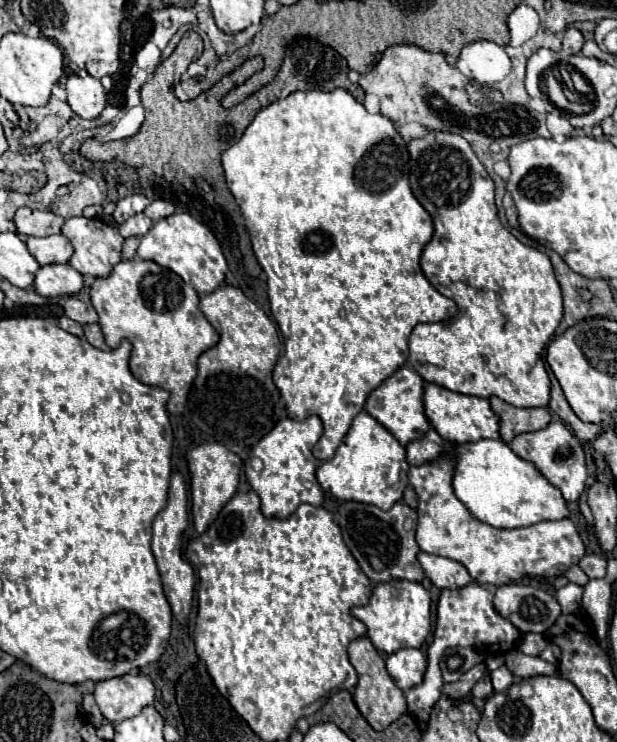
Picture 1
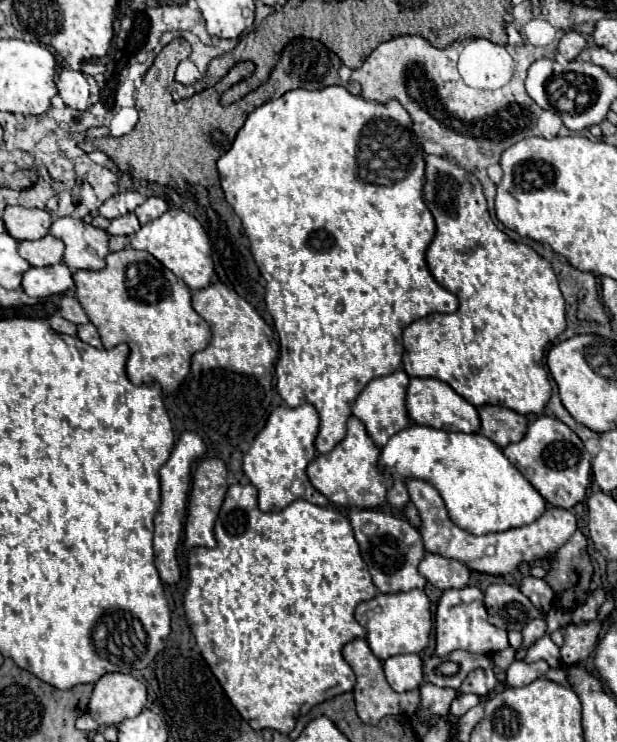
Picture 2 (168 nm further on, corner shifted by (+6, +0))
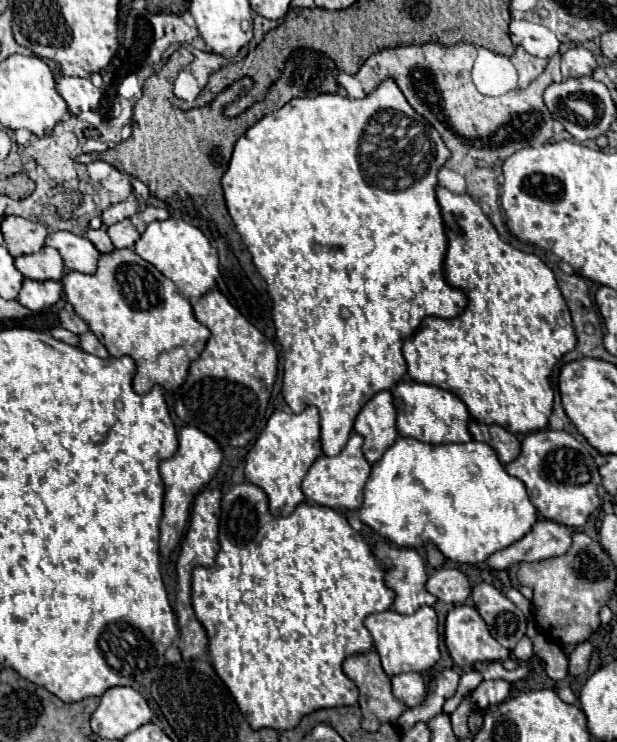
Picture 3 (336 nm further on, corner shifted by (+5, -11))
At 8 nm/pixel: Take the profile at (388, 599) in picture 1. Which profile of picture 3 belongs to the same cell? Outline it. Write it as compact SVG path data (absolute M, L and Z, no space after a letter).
M428 605L420 607L414 615L400 615L394 609L388 609L382 613L372 613L366 617L364 625L374 639L374 647L380 653L382 667L388 677L394 677L394 675L406 673L406 671L416 671L416 673L428 671L440 659L438 617L436 617L436 611Z

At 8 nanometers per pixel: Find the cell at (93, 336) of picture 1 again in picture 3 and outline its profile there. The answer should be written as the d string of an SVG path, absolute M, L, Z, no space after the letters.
M92 331L80 335L80 347L82 347L86 353L90 353L90 355L96 355L96 357L108 357L106 347L98 341L98 337L96 337Z

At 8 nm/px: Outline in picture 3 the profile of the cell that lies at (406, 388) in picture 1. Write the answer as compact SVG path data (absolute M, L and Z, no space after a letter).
M390 391L376 393L358 413L354 431L364 437L364 457L374 465L380 455L398 439L396 431L396 409Z

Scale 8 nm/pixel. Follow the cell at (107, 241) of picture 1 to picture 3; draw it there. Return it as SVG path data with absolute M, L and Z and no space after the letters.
M56 231L46 237L46 245L54 247L62 259L64 267L80 273L94 273L100 253L86 237L78 237L70 231Z

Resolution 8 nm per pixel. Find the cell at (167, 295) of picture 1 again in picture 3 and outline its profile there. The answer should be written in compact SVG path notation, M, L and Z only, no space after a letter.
M114 249L112 253L104 253L98 259L98 271L92 275L80 271L68 271L62 277L62 287L66 301L74 307L76 315L80 315L90 331L104 343L112 357L130 355L136 361L136 377L134 377L134 391L148 393L152 385L162 385L168 391L176 391L186 375L188 367L198 355L202 353L210 331L196 321L192 313L192 305L186 297L182 297L168 277L164 277L154 265L138 257L132 249Z

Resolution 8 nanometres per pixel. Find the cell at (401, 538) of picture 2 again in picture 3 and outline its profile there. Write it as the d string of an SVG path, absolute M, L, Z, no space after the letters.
M378 543L376 559L386 571L386 583L396 591L394 611L412 615L422 605L434 607L436 597L426 591L426 565L416 549L402 549L388 543Z

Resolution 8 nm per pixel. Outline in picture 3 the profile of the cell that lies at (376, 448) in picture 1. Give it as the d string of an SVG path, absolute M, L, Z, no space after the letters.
M354 433L338 455L334 457L320 455L314 461L314 465L310 467L310 471L306 473L302 481L302 491L310 501L324 505L324 507L358 509L362 503L362 491L364 491L368 475L370 475L370 463L362 455L362 437Z

